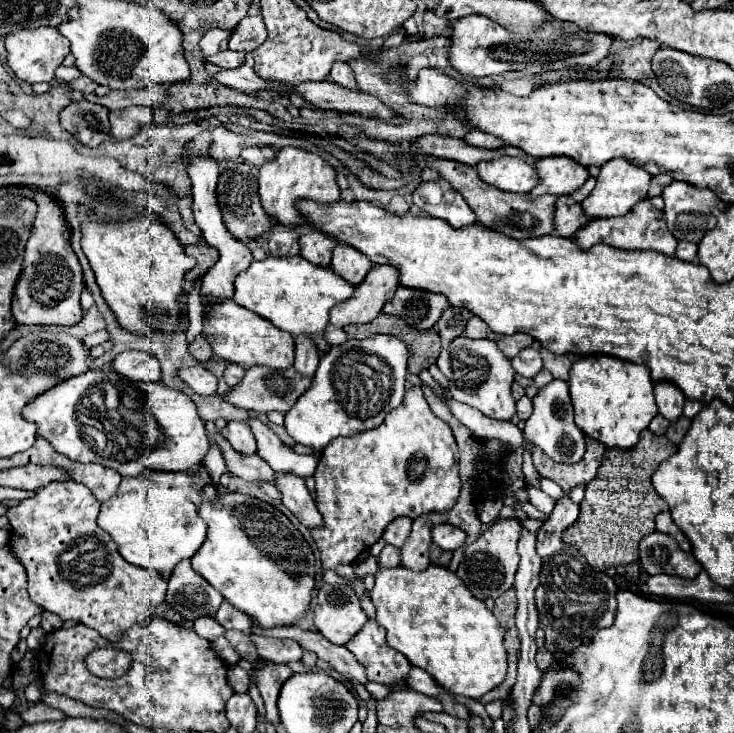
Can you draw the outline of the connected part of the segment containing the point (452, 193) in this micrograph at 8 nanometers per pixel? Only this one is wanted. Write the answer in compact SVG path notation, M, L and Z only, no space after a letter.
M436 180L436 184L444 192L442 200L438 204L424 202L422 196L420 196L420 192L414 192L414 204L418 208L422 208L426 214L430 214L434 218L446 220L454 228L476 224L476 214L470 210L470 206L466 204L466 200L446 180Z

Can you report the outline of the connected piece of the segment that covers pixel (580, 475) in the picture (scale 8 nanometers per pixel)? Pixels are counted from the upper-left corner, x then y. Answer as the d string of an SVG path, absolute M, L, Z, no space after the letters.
M586 436L586 452L578 464L558 464L544 456L544 452L538 446L532 446L532 458L534 468L542 478L554 480L566 494L570 494L574 486L588 484L596 476L604 450L606 446L602 442Z

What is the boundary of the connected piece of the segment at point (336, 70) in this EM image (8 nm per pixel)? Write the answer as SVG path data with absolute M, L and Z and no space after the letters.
M338 62L338 64L334 64L334 68L332 68L332 72L330 72L330 78L332 78L332 82L336 82L336 84L340 84L340 86L344 86L344 88L358 90L356 80L354 80L354 72L352 72L352 68L350 68L348 62Z

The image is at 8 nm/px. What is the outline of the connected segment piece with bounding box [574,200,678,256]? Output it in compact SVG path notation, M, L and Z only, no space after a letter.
M650 200L638 202L626 216L616 218L590 218L576 234L576 244L580 244L582 250L592 248L594 244L608 244L612 248L620 250L654 250L662 252L666 256L672 256L676 252L676 238L666 228L666 218L662 210L656 210Z

